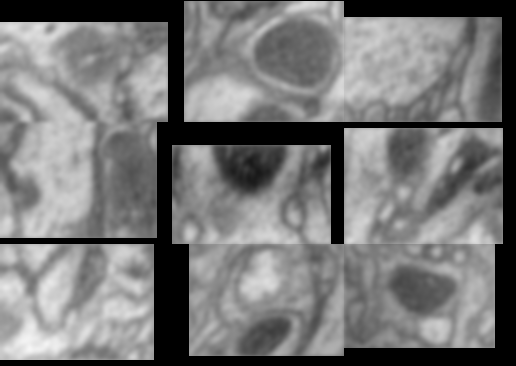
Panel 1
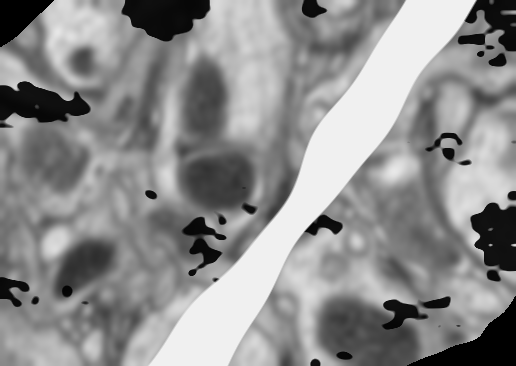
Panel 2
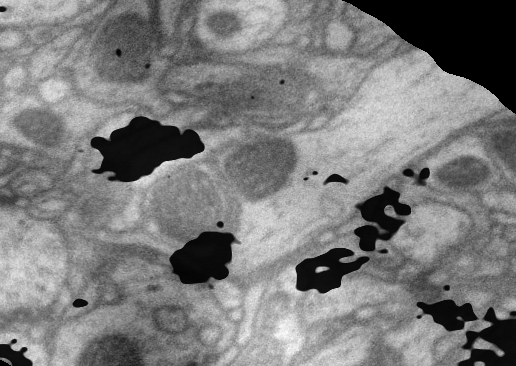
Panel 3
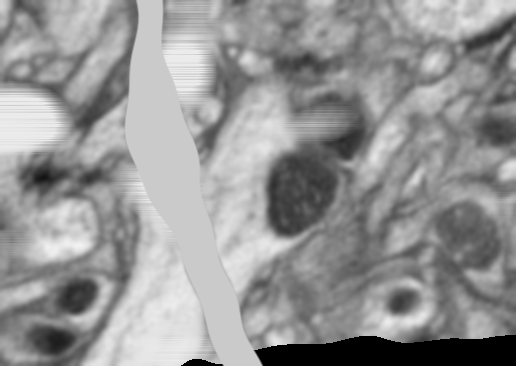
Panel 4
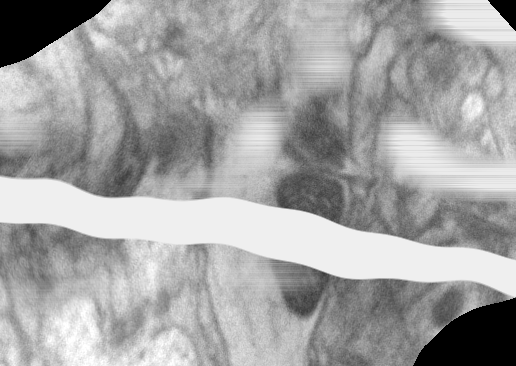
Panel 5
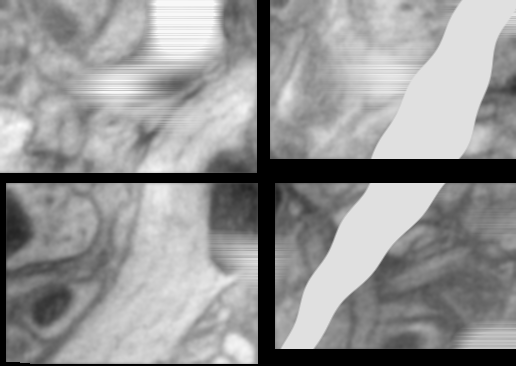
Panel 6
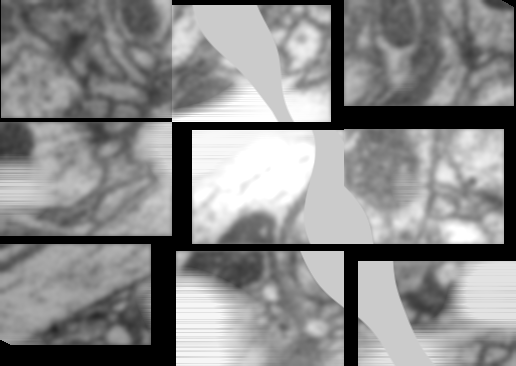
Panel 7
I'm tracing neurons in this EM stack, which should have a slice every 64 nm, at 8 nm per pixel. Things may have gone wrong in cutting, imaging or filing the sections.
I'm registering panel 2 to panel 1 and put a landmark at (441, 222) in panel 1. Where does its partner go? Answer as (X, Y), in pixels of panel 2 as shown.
(148, 48)

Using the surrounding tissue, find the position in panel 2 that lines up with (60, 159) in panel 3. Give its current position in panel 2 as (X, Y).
(126, 255)

